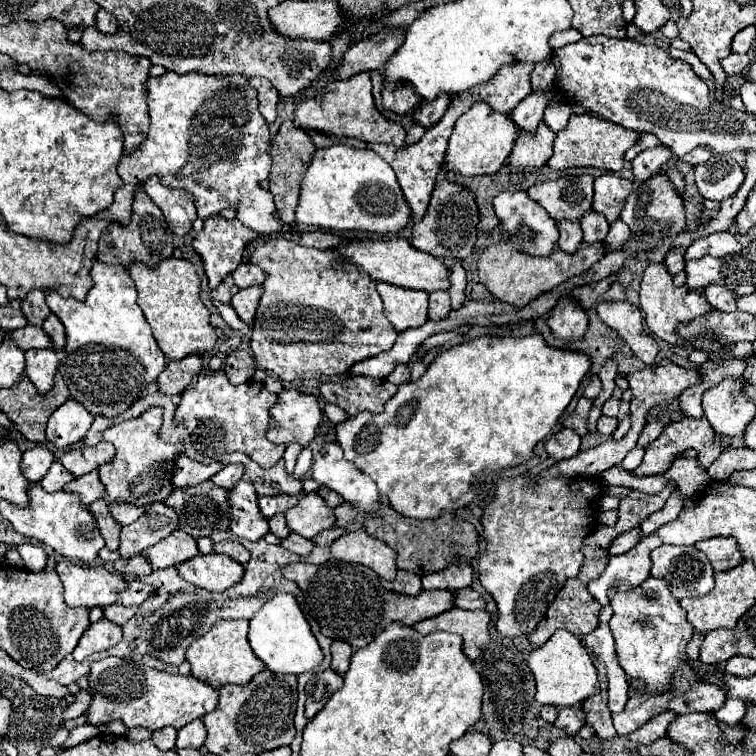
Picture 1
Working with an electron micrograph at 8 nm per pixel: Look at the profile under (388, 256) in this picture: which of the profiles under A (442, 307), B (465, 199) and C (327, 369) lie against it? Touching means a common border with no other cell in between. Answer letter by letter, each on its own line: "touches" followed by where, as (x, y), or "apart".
A: touches (438, 290)
B: touches (422, 251)
C: touches (358, 268)

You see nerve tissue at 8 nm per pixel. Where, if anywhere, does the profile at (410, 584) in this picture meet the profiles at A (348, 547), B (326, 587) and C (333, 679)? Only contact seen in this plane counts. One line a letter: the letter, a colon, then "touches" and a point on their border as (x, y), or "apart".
A: touches (391, 579)
B: touches (396, 591)
C: apart

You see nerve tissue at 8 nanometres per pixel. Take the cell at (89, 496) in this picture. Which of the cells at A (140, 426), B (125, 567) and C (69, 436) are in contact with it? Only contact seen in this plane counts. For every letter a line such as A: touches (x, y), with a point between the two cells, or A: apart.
A: touches (101, 483)
B: apart
C: apart

